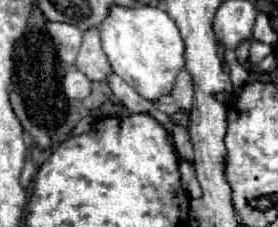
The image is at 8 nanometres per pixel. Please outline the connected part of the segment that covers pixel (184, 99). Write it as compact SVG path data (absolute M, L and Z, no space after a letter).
M181 70L173 92L169 96L161 96L159 100L155 100L153 106L171 116L179 110L189 112L191 110L191 100L193 100L193 78L187 70Z

